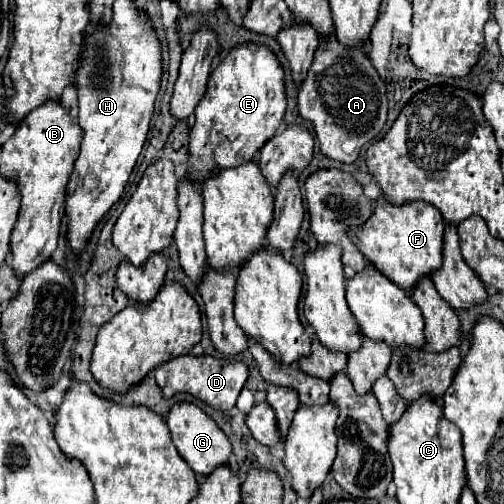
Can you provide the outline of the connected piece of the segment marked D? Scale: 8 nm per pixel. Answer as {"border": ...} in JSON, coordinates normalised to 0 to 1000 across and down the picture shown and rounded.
{"border":[[[357,704],[310,728],[310,760],[321,768],[321,784],[337,788],[349,776],[381,780],[385,788],[401,792],[417,808],[433,815],[452,815],[464,808],[488,752],[492,752],[492,724],[484,716],[448,716],[421,704]]]}

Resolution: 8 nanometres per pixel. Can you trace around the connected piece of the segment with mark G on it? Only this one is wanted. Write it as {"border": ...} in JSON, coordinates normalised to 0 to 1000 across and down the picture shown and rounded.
{"border":[[[377,796],[345,800],[337,819],[329,823],[329,843],[337,851],[337,863],[341,863],[349,891],[373,915],[373,923],[393,938],[393,946],[409,946],[433,923],[452,923],[452,915],[456,915],[452,907],[460,903],[460,887],[452,879],[452,867],[425,839],[425,831],[413,827],[393,804],[377,800]]]}

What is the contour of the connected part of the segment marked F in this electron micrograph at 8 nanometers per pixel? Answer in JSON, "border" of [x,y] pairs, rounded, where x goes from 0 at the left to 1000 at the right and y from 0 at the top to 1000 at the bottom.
{"border":[[[762,387],[742,399],[734,438],[710,454],[694,454],[694,474],[722,510],[766,550],[813,577],[837,546],[853,546],[877,526],[877,462],[881,438],[869,415],[845,399],[813,399],[813,407],[774,407]]]}

